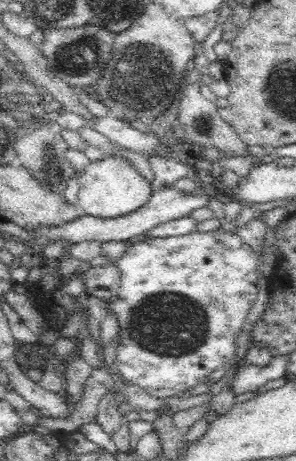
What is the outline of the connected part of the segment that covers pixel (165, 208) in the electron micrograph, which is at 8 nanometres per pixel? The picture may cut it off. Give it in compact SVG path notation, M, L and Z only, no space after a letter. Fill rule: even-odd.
M162 186L152 191L152 196L149 198L149 201L147 201L146 205L143 205L140 209L137 209L137 211L128 213L128 215L123 217L117 217L115 219L99 219L89 215L83 215L77 219L77 221L73 221L73 223L65 223L65 225L61 225L61 227L43 227L43 229L39 227L39 229L37 229L37 231L35 231L35 233L32 235L33 241L35 241L35 243L33 243L33 245L30 247L33 253L43 255L39 254L39 252L42 251L40 248L44 244L47 244L48 242L59 242L62 240L63 242L73 242L73 244L77 244L83 241L99 241L101 244L107 241L130 243L134 240L138 240L142 234L145 234L147 231L150 231L153 229L153 227L156 227L161 223L166 223L167 221L172 221L173 219L180 219L181 217L189 216L191 211L194 209L206 207L207 201L209 201L207 194L205 194L201 188L194 194L188 194L175 190L173 187Z

